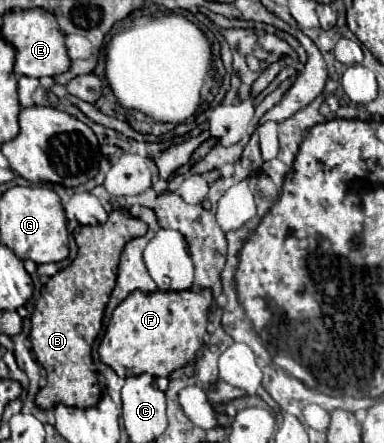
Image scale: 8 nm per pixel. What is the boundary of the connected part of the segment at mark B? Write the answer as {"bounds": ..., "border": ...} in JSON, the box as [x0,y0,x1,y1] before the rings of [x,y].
{"bounds":[30,209,146,409],"border":[[[116,209],[110,213],[108,221],[102,225],[94,225],[94,227],[84,227],[80,225],[74,231],[74,239],[78,243],[78,255],[76,259],[70,263],[68,269],[56,273],[54,277],[50,277],[50,281],[46,283],[46,287],[42,289],[42,295],[36,303],[36,309],[32,313],[32,329],[30,329],[30,343],[32,343],[32,351],[38,359],[38,363],[46,369],[46,387],[40,389],[40,393],[36,395],[36,405],[42,409],[50,409],[58,403],[62,405],[70,405],[70,407],[92,407],[96,405],[96,401],[102,397],[102,389],[98,385],[98,377],[96,373],[90,369],[92,365],[92,343],[98,337],[100,329],[102,329],[102,317],[104,317],[104,307],[110,299],[110,293],[114,289],[116,283],[116,269],[118,269],[118,259],[120,253],[124,249],[124,245],[146,233],[146,223],[132,217],[128,211],[124,209]]]}

